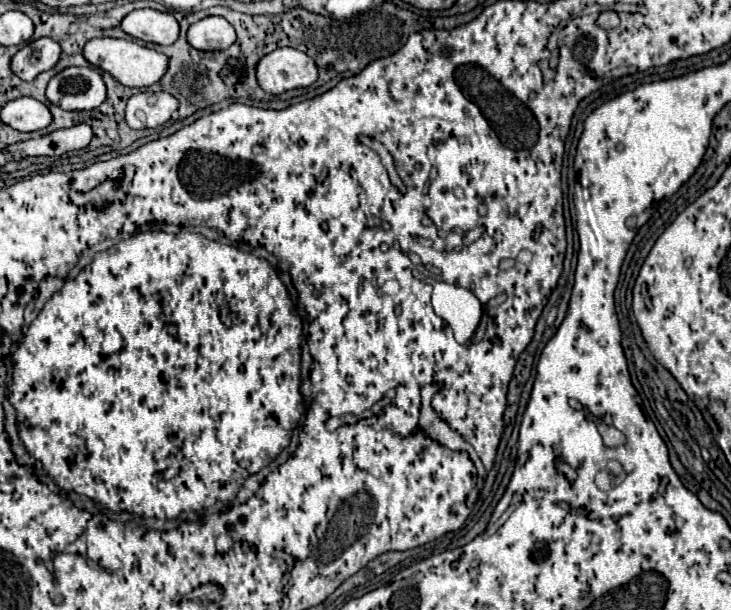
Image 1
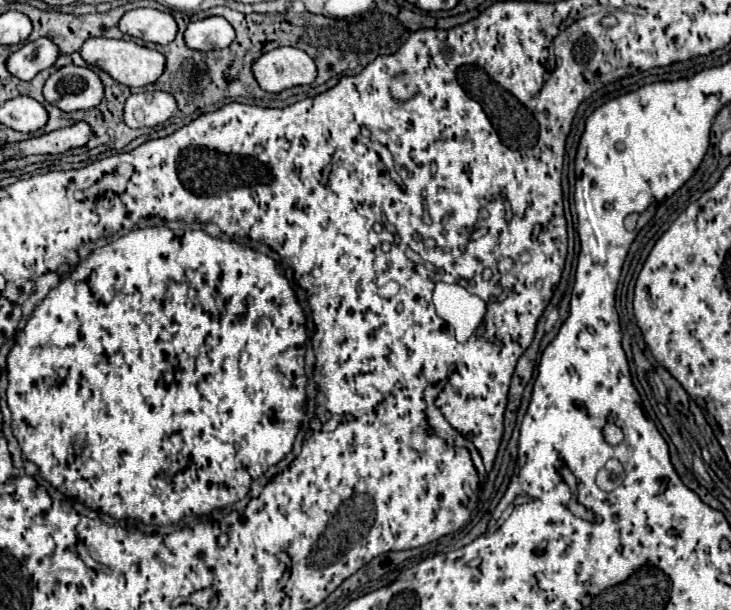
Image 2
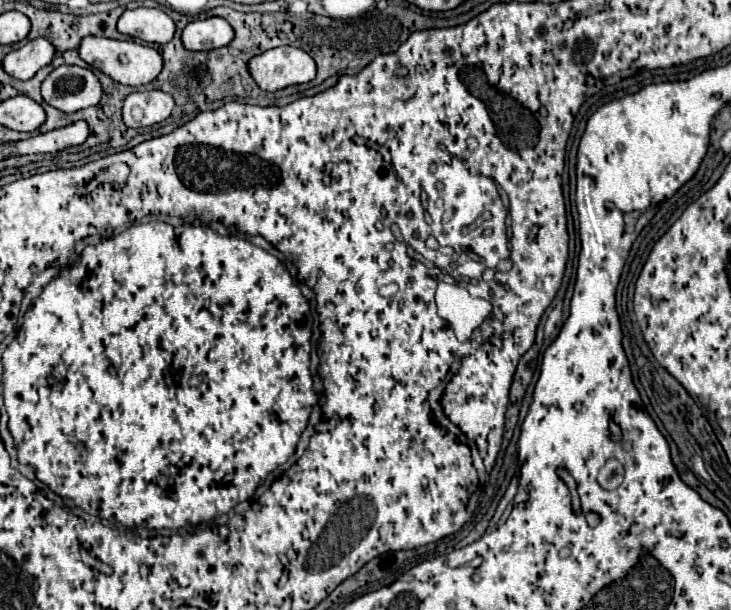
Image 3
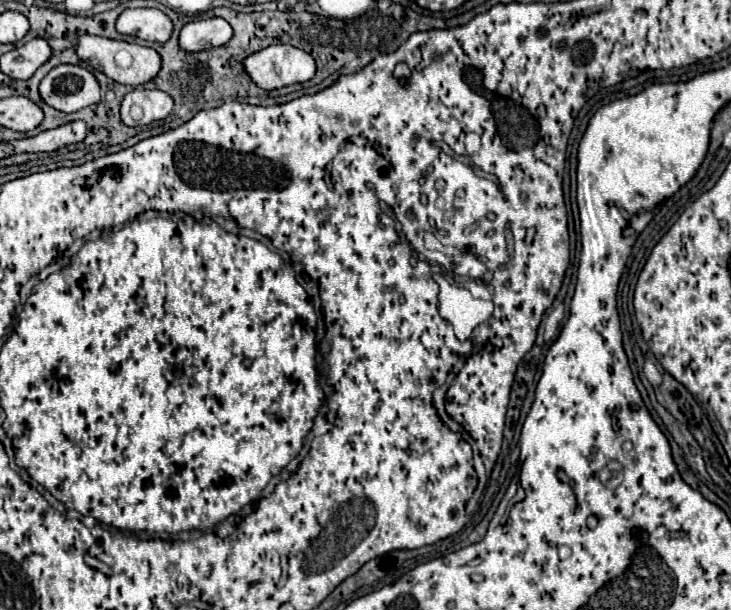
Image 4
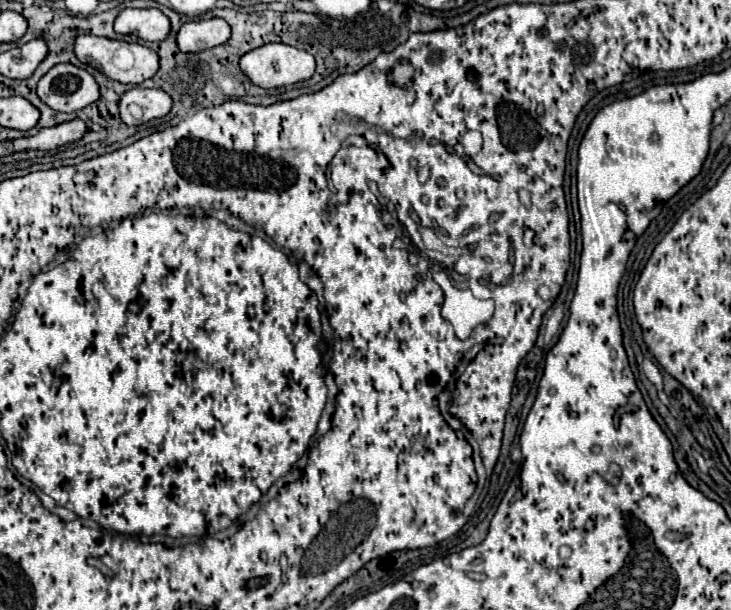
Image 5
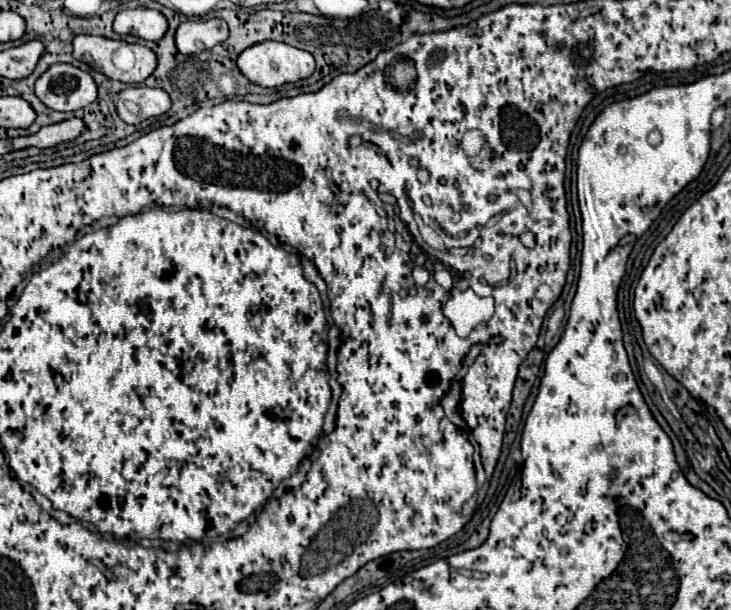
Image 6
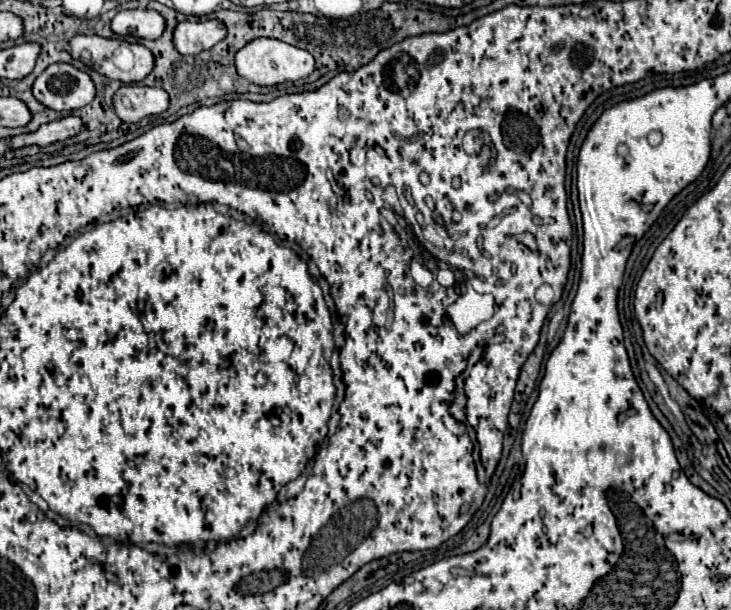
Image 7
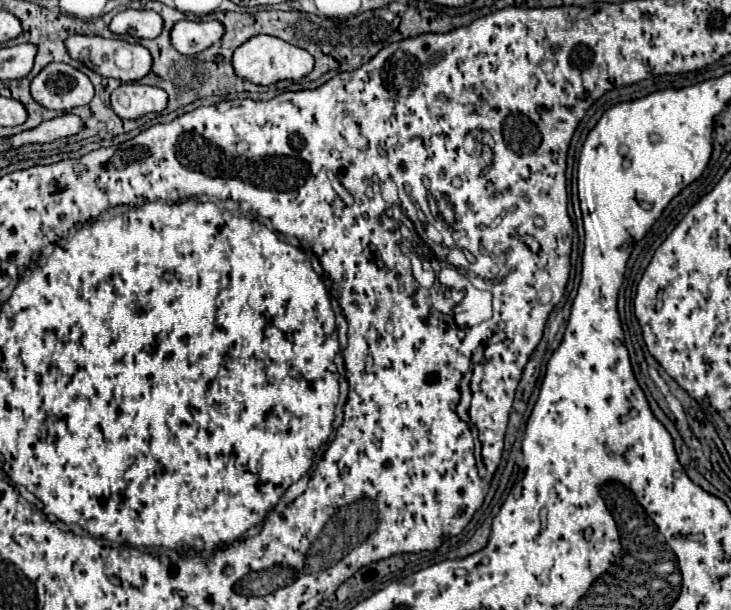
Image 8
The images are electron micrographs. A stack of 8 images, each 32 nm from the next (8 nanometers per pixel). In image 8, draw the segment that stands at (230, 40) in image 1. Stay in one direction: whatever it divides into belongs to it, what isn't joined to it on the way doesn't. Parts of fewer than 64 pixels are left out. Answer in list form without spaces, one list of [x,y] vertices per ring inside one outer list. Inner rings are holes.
[[[180,20],[174,24],[170,38],[172,46],[186,56],[194,56],[212,44],[216,44],[224,36],[224,26],[216,20],[208,22],[190,22],[190,20]]]

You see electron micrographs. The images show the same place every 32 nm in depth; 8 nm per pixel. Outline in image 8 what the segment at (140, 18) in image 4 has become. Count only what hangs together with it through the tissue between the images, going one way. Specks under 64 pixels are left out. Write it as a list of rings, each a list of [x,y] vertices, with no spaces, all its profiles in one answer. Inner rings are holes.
[[[146,8],[122,10],[110,22],[110,30],[118,36],[134,34],[136,38],[156,38],[160,36],[162,28],[164,28],[164,20],[160,18],[160,14]]]

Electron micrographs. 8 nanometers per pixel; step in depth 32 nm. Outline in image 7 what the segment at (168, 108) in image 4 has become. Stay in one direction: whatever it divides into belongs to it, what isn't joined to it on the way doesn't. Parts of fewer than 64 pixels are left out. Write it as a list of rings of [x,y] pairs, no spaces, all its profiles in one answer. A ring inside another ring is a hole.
[[[122,86],[114,96],[114,108],[120,120],[138,124],[146,116],[158,116],[170,106],[168,94],[162,88],[150,86]]]

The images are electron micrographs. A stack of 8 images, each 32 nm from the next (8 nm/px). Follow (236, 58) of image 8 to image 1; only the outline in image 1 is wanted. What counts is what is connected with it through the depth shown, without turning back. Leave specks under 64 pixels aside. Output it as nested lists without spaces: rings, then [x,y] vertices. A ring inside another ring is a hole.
[[[278,48],[258,62],[256,78],[264,92],[282,94],[314,84],[318,70],[308,54],[296,48]]]

